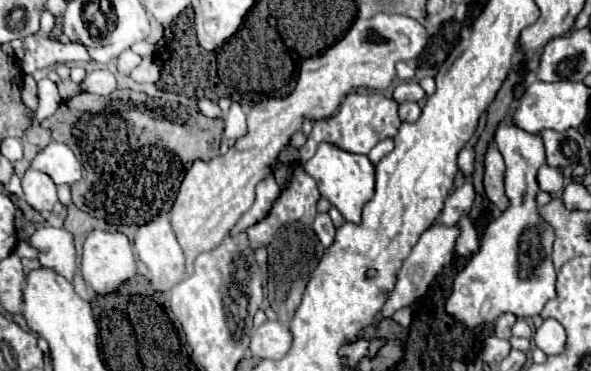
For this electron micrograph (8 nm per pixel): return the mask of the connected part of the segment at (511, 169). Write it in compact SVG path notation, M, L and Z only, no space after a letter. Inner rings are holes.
M500 121L494 143L506 161L504 191L510 205L498 219L488 223L478 253L456 275L452 295L446 301L446 311L470 329L494 323L504 313L512 313L518 319L534 317L556 295L556 271L552 265L554 229L538 215L536 205L536 173L546 163L542 137L514 127L512 121Z

